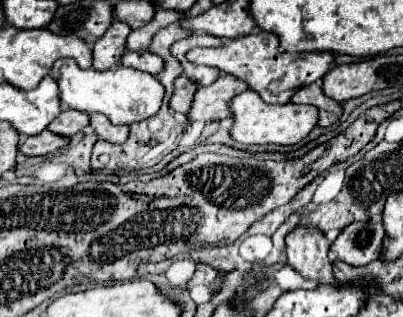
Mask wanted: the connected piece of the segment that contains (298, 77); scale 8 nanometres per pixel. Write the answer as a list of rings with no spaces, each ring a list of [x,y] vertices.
[[[257,30],[249,36],[229,40],[219,48],[189,50],[187,60],[195,62],[195,64],[215,66],[221,72],[243,80],[249,86],[249,90],[255,90],[267,104],[287,104],[295,90],[321,80],[329,72],[329,68],[333,64],[333,54],[331,52],[309,52],[309,54],[285,52],[285,54],[281,54],[277,36]]]

